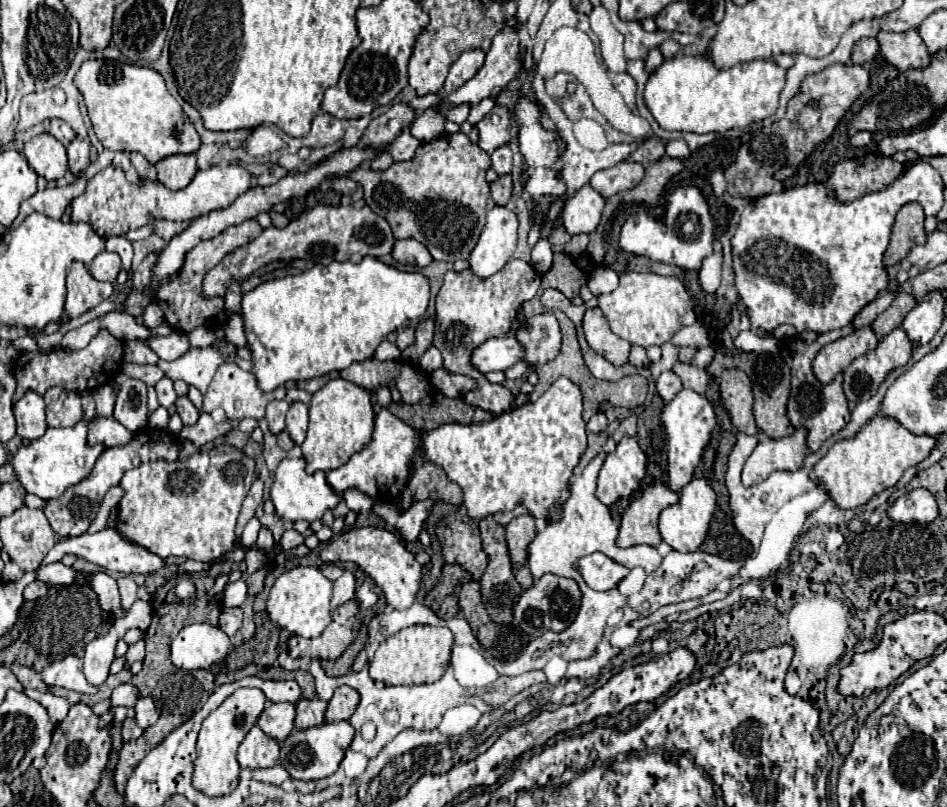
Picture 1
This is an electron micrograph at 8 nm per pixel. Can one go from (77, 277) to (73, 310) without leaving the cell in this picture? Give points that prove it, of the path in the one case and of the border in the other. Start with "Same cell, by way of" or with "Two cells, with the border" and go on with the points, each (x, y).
Same cell, by way of (72, 294)

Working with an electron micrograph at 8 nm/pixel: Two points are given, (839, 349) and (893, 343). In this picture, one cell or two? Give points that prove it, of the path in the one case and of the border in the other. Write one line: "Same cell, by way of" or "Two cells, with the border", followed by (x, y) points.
Two cells, with the border (842, 376), (843, 371), (858, 356), (874, 350), (878, 345), (879, 339)

